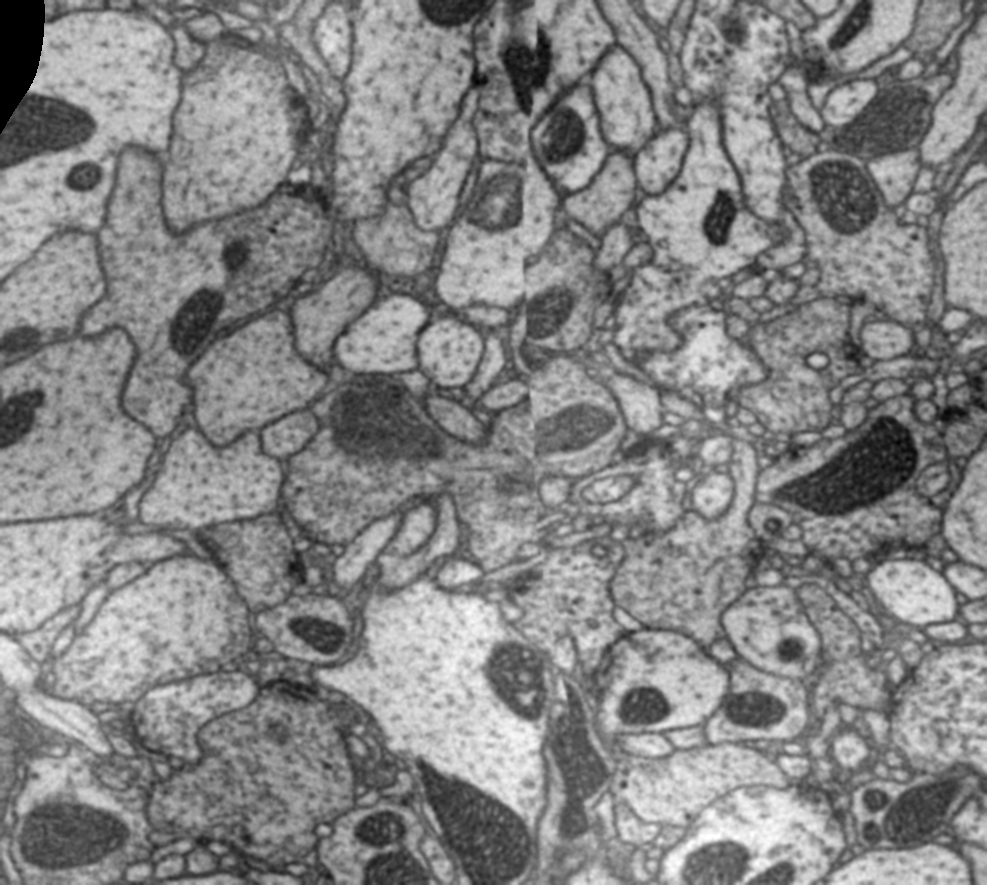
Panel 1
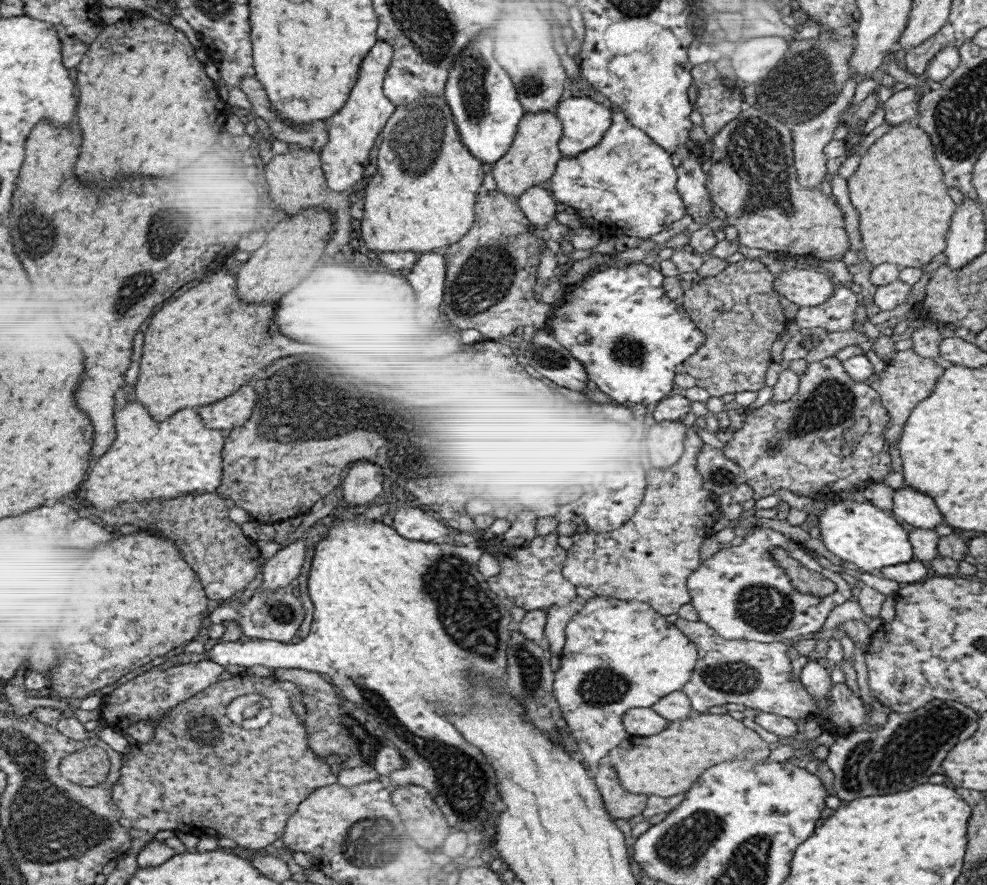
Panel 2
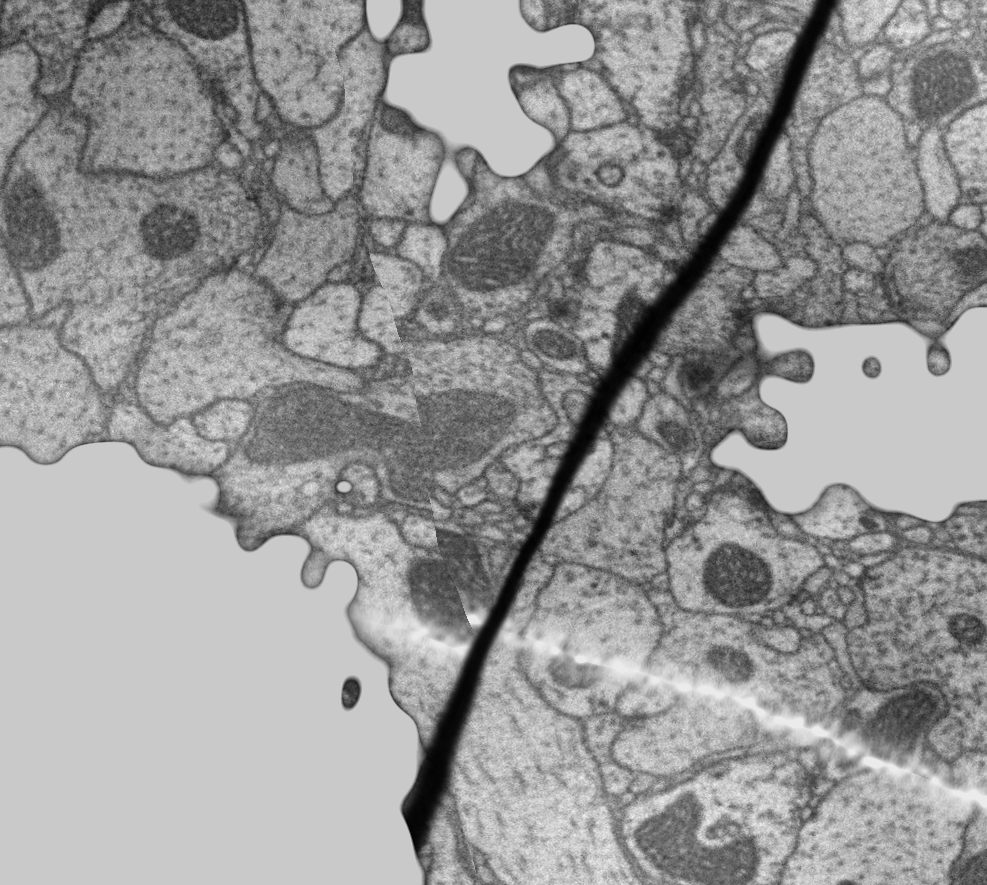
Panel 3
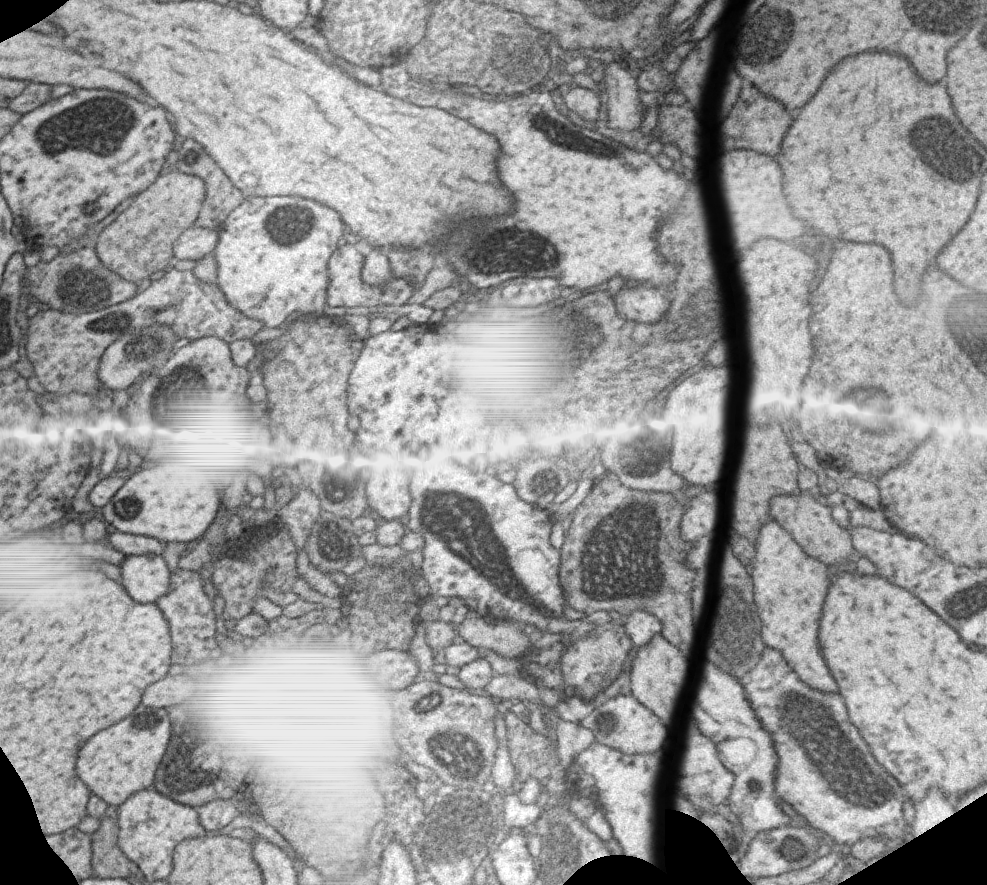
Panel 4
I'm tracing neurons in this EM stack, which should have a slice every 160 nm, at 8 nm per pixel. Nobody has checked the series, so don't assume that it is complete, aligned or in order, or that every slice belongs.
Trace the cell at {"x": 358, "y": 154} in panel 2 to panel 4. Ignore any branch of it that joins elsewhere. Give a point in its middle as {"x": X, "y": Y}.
{"x": 790, "y": 585}

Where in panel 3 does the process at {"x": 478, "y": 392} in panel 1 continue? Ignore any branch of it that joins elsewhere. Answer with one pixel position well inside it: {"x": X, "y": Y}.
{"x": 423, "y": 244}

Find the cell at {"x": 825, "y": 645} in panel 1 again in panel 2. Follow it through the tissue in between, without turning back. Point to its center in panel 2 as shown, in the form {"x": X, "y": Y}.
{"x": 814, "y": 584}

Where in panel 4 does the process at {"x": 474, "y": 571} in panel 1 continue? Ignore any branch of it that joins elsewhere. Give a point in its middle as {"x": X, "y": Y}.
{"x": 523, "y": 292}

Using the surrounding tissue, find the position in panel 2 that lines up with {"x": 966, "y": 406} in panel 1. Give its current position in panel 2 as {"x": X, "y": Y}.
{"x": 908, "y": 349}

